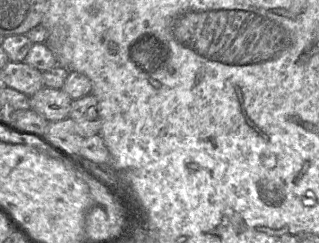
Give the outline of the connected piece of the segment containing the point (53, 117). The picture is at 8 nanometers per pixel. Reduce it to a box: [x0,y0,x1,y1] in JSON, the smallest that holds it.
[30,87,72,122]

